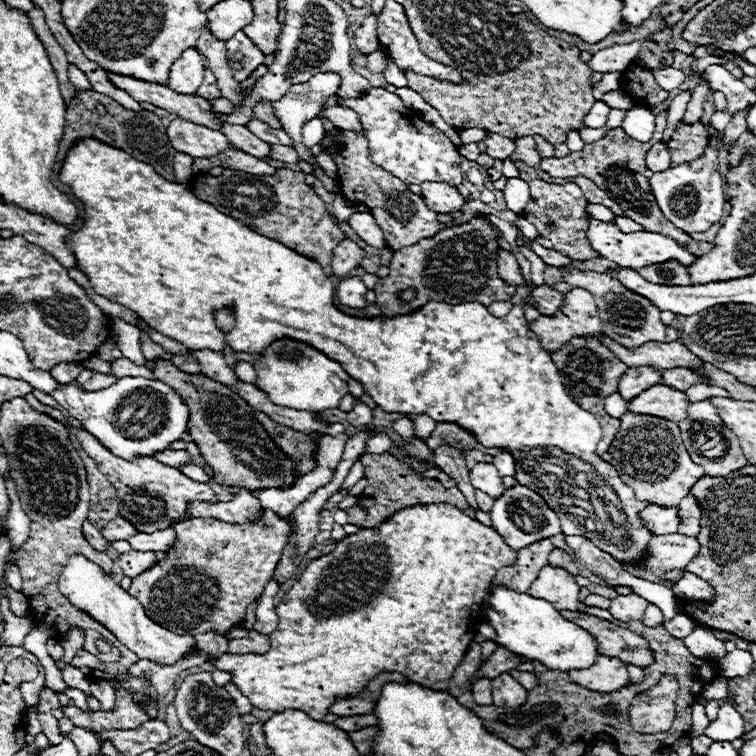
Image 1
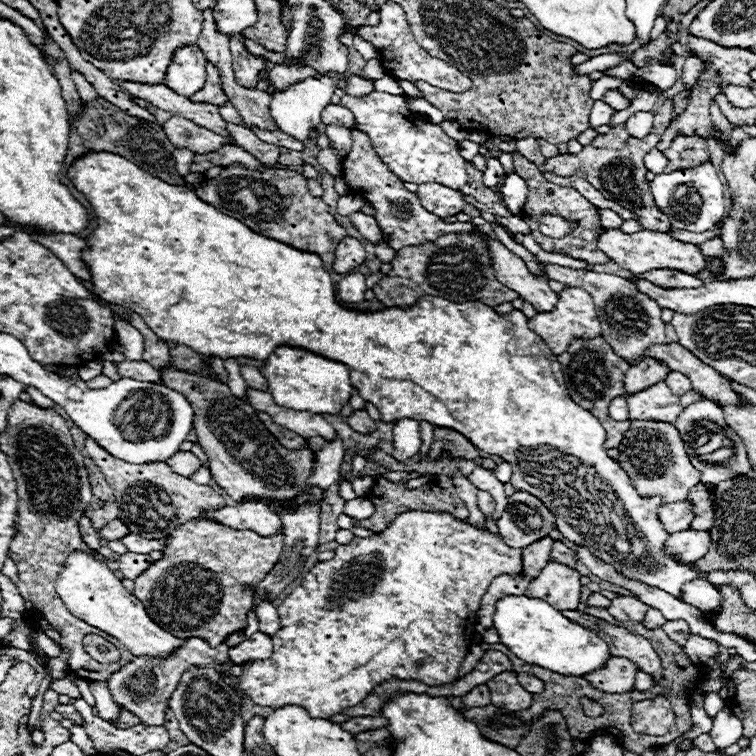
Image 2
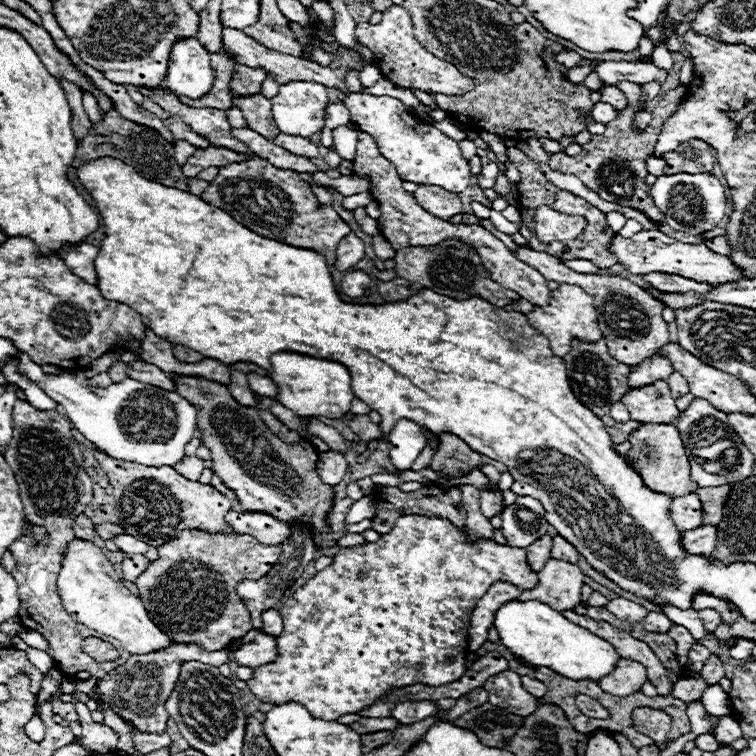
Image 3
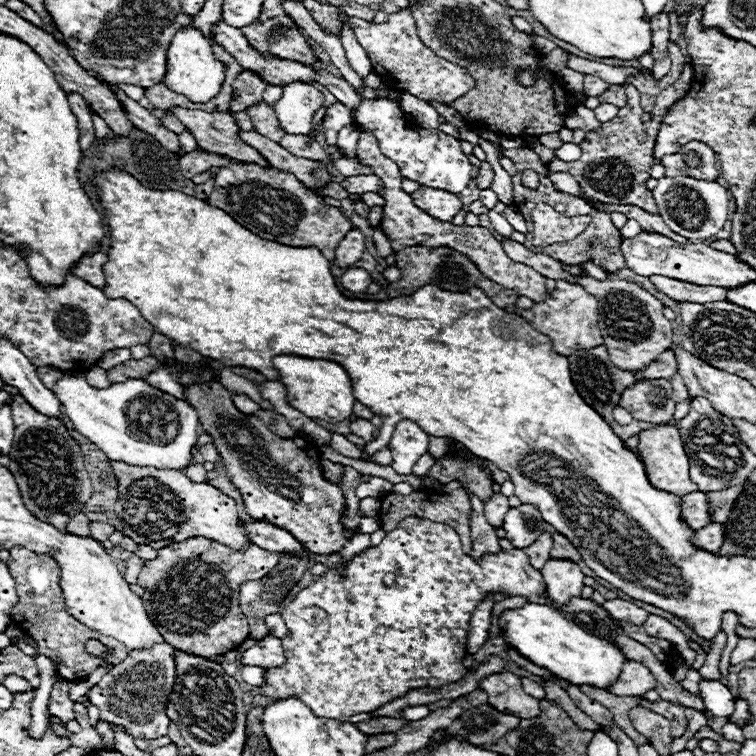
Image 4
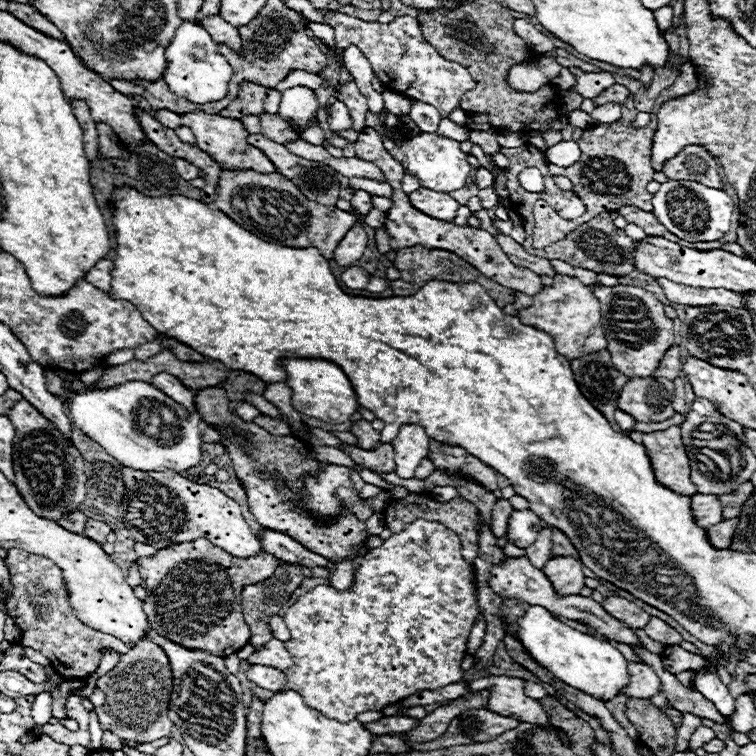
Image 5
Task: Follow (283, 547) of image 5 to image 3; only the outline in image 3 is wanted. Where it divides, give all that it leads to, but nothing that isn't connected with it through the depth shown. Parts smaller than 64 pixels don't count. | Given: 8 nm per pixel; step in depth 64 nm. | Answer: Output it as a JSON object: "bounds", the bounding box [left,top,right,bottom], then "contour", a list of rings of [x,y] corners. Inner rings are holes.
{"bounds":[226,512,288,544],"contour":[[[226,512],[226,522],[234,532],[254,534],[258,540],[266,544],[282,544],[288,538],[288,526],[266,512]]]}

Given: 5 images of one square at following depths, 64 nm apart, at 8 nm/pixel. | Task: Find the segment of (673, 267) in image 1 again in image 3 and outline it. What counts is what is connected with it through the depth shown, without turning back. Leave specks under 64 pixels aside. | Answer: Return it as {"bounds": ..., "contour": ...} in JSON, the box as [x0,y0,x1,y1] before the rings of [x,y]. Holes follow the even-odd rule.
{"bounds":[642,274,710,294],"contour":[[[644,274],[642,276],[646,282],[650,282],[652,288],[660,290],[660,292],[674,292],[674,294],[684,294],[684,292],[698,292],[704,294],[706,290],[710,290],[710,284],[706,282],[696,282],[678,274]]]}

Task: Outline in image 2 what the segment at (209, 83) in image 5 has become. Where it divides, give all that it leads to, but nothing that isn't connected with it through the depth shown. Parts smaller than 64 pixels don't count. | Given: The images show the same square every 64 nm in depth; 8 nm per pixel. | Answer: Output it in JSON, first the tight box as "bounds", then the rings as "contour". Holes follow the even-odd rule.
{"bounds":[164,44,208,98],"contour":[[[196,44],[184,46],[174,54],[164,84],[170,86],[176,94],[190,98],[206,82],[206,64],[208,60],[204,58],[202,50]]]}

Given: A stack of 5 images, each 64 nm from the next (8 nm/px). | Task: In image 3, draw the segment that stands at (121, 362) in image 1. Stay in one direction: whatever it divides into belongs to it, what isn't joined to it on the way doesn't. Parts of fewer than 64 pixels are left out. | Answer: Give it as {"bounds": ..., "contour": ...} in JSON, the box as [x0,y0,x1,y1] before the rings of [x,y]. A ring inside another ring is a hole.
{"bounds":[126,360,174,390],"contour":[[[132,360],[126,364],[126,370],[128,370],[128,376],[134,380],[140,380],[152,386],[162,386],[166,390],[174,390],[172,378],[154,364],[148,364],[144,360]]]}

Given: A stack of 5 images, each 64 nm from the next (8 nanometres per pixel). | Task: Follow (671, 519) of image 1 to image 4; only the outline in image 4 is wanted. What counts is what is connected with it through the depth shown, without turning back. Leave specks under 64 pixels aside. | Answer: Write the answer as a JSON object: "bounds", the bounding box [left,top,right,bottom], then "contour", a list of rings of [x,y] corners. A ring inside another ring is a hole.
{"bounds":[680,492,710,530],"contour":[[[692,492],[682,496],[682,504],[680,504],[680,514],[684,518],[684,522],[698,530],[702,526],[710,524],[710,506],[708,506],[708,498],[702,492]]]}

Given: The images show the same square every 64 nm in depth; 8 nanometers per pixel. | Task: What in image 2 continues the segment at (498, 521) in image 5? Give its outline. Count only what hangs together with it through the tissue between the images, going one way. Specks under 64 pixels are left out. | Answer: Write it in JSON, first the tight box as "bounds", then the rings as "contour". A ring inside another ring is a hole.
{"bounds":[478,490,496,516],"contour":[[[478,490],[478,506],[480,506],[480,510],[482,510],[486,516],[492,516],[496,504],[494,504],[494,500],[492,500],[492,496],[490,496],[488,492]]]}

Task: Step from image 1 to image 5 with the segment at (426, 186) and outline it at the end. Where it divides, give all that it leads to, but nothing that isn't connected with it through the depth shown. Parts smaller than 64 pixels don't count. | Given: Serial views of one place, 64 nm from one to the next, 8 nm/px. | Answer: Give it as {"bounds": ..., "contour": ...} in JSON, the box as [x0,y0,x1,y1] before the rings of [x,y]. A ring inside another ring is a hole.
{"bounds":[410,188,460,222],"contour":[[[418,188],[410,194],[410,202],[414,202],[414,208],[422,210],[424,214],[430,214],[432,218],[446,218],[448,222],[454,220],[456,210],[460,204],[446,192],[436,192],[430,188]]]}

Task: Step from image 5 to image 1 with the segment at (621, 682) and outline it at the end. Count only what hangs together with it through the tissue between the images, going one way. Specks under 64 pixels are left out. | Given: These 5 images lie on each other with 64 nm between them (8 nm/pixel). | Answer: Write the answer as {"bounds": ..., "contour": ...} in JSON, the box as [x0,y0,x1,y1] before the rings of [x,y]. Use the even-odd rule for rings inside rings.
{"bounds":[486,584,598,672],"contour":[[[490,584],[488,602],[492,606],[486,606],[486,616],[488,624],[496,630],[498,646],[514,650],[514,654],[522,654],[528,660],[540,660],[544,666],[562,672],[568,672],[572,668],[582,670],[594,664],[594,658],[598,656],[596,640],[580,626],[564,620],[550,602],[516,592],[502,584]]]}

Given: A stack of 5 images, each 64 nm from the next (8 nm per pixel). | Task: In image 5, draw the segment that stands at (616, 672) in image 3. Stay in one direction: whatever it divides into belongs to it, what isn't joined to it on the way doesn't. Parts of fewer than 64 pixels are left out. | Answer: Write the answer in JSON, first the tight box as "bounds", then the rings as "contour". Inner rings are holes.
{"bounds":[622,662,660,698],"contour":[[[628,662],[628,686],[622,688],[622,694],[630,698],[650,698],[652,694],[660,692],[660,680],[650,670],[650,666],[642,662]]]}

